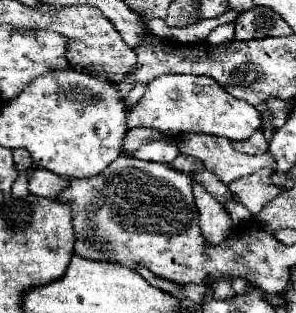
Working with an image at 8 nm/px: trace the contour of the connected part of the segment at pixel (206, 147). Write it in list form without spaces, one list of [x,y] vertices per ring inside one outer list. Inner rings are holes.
[[[185,135],[179,137],[179,151],[191,157],[197,157],[205,169],[215,173],[225,185],[237,181],[239,177],[253,175],[263,167],[277,167],[271,151],[261,155],[245,155],[237,153],[231,147],[231,141],[225,137],[209,137],[209,135]]]

